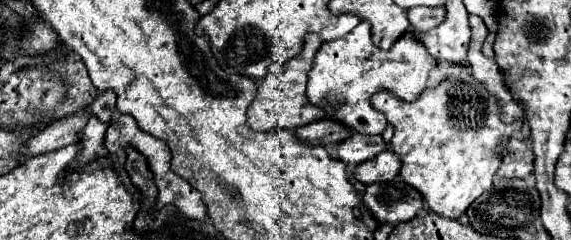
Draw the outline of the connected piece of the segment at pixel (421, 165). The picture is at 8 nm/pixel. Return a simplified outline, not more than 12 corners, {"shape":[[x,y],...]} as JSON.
{"shape":[[471,70],[415,102],[377,92],[399,176],[451,220],[521,130]]}

